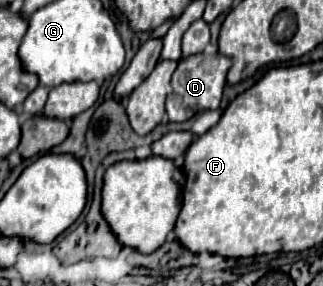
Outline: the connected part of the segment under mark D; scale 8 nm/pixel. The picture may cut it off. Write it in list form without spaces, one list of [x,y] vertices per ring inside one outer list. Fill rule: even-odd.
[[[198,53],[198,55],[190,55],[178,61],[178,69],[172,75],[172,93],[166,97],[166,113],[170,117],[170,121],[188,121],[190,117],[194,117],[198,111],[206,111],[206,109],[218,109],[220,99],[222,99],[222,91],[226,85],[226,73],[232,65],[232,59],[220,53],[214,55],[206,55],[206,53]]]

